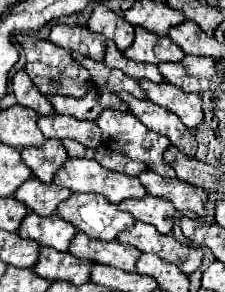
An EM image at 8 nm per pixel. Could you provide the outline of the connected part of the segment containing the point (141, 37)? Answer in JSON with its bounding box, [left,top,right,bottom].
[124,31,184,65]

